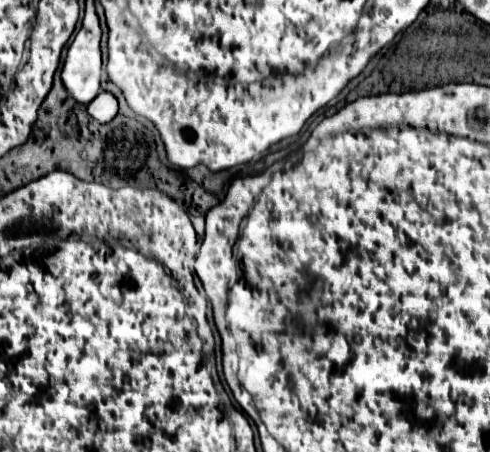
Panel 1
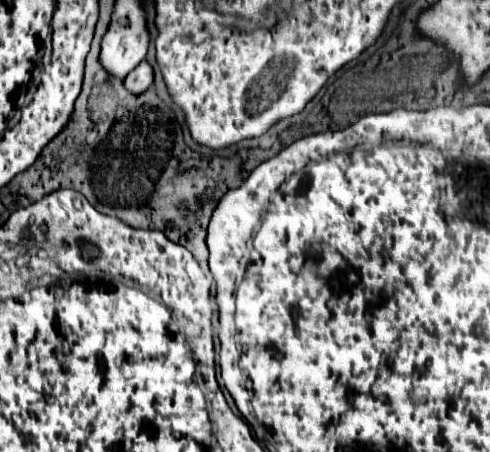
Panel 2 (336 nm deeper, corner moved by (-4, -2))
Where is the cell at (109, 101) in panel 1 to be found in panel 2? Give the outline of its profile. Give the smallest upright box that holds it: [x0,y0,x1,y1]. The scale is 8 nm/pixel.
[124,61,154,93]

